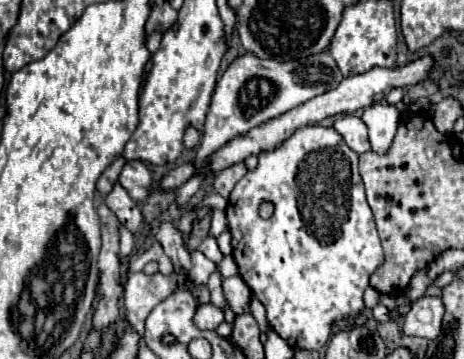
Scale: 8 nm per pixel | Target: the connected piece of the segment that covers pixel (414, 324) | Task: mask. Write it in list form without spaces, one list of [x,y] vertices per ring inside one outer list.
[[[424,296],[414,302],[404,316],[404,334],[408,336],[422,336],[434,340],[440,334],[440,324],[444,316],[444,304],[440,298]]]

